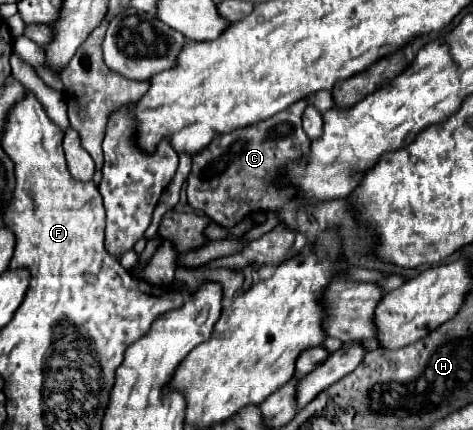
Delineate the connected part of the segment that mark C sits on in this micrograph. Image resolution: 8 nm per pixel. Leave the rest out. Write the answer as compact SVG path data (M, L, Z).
M307 100L295 102L265 122L215 138L201 154L195 154L193 168L187 178L189 204L195 210L205 212L223 228L233 228L251 212L277 210L285 206L293 198L295 190L277 188L273 180L283 164L309 152L309 138L301 126L301 114L307 104Z

